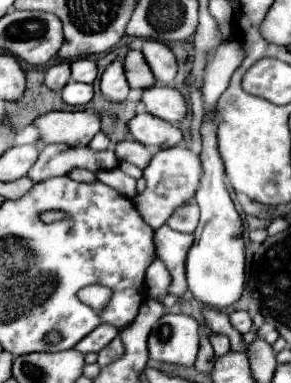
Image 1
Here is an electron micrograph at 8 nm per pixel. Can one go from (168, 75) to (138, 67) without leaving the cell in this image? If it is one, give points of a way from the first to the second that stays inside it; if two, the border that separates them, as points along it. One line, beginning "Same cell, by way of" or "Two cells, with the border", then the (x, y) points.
Two cells, with the border (139, 47), (142, 54), (146, 57), (146, 62), (150, 65), (157, 82)

